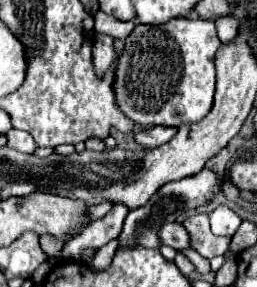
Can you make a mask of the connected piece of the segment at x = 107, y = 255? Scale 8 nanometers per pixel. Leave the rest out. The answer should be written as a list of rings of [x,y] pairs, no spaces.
[[[112,240],[112,242],[108,242],[106,246],[102,246],[98,252],[94,252],[94,256],[92,256],[90,262],[88,262],[88,268],[100,270],[100,266],[108,266],[108,264],[112,262],[112,258],[114,258],[116,246],[118,246],[118,242]]]

